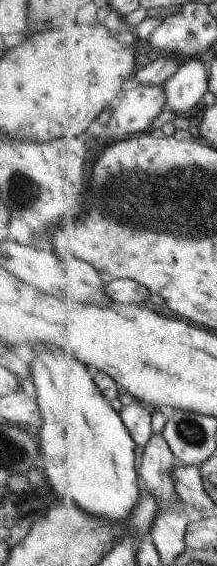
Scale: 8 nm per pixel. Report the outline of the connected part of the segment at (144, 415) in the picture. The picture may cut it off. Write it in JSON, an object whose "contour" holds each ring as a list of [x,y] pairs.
{"contour":[[[141,400],[125,406],[120,412],[127,427],[134,435],[135,441],[139,445],[146,445],[151,441],[154,436],[154,412]]]}

